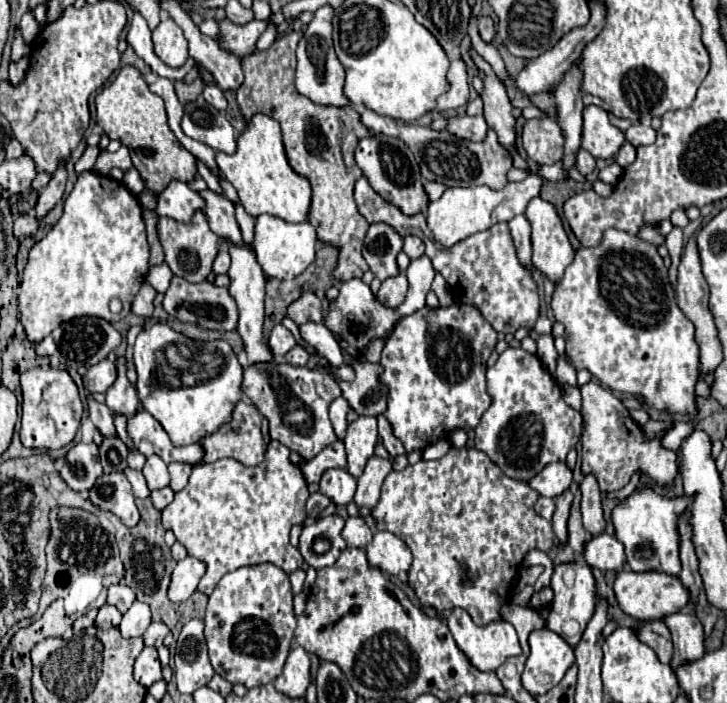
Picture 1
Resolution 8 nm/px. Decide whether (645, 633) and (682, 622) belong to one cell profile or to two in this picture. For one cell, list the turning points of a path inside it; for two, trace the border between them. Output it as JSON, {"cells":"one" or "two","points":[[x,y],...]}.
{"cells":"two","points":[[663,620],[663,623],[665,623],[665,625],[669,628],[669,631],[671,632],[674,645],[674,660],[672,660],[671,664]]}

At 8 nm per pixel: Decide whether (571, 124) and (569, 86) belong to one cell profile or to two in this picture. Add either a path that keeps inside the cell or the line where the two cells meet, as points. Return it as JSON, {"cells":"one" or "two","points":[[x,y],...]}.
{"cells":"one","points":[[567,106]]}

